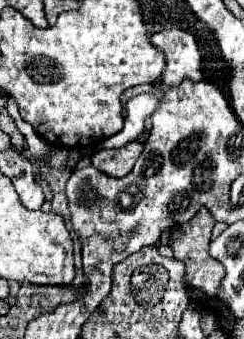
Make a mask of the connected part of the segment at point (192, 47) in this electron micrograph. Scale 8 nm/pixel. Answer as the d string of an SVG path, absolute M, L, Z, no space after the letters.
M178 28L162 30L152 36L152 44L162 50L166 58L162 84L176 86L184 78L202 80L202 58L198 44L190 32Z

